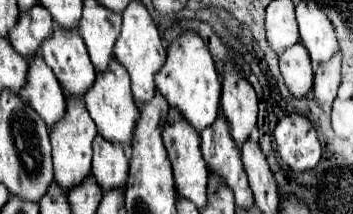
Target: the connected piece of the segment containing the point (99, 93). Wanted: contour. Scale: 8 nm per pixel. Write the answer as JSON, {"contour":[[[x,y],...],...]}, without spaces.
{"contour":[[[113,58],[113,62],[109,62],[109,70],[105,70],[105,74],[97,74],[89,94],[85,94],[85,104],[87,104],[87,112],[91,114],[93,122],[97,124],[97,130],[103,138],[107,138],[109,142],[117,142],[123,144],[125,148],[131,146],[133,140],[133,130],[139,118],[139,110],[133,102],[131,96],[131,88],[129,88],[129,74],[125,74],[125,68],[117,62],[117,58]]]}

